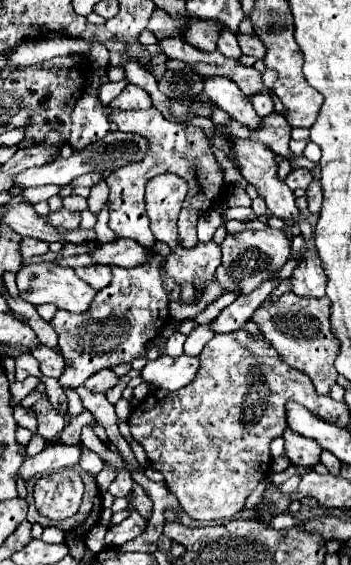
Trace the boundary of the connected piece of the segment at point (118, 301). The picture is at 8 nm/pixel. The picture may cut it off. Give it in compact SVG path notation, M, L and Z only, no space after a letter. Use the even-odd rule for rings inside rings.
M156 255L146 265L132 269L111 266L112 281L108 287L96 293L88 313L76 315L58 311L52 317L50 325L58 335L58 345L64 357L70 361L58 381L62 389L76 389L100 369L112 369L120 363L130 363L146 355L146 343L152 341L170 321L170 301L160 279L160 261L162 257Z

